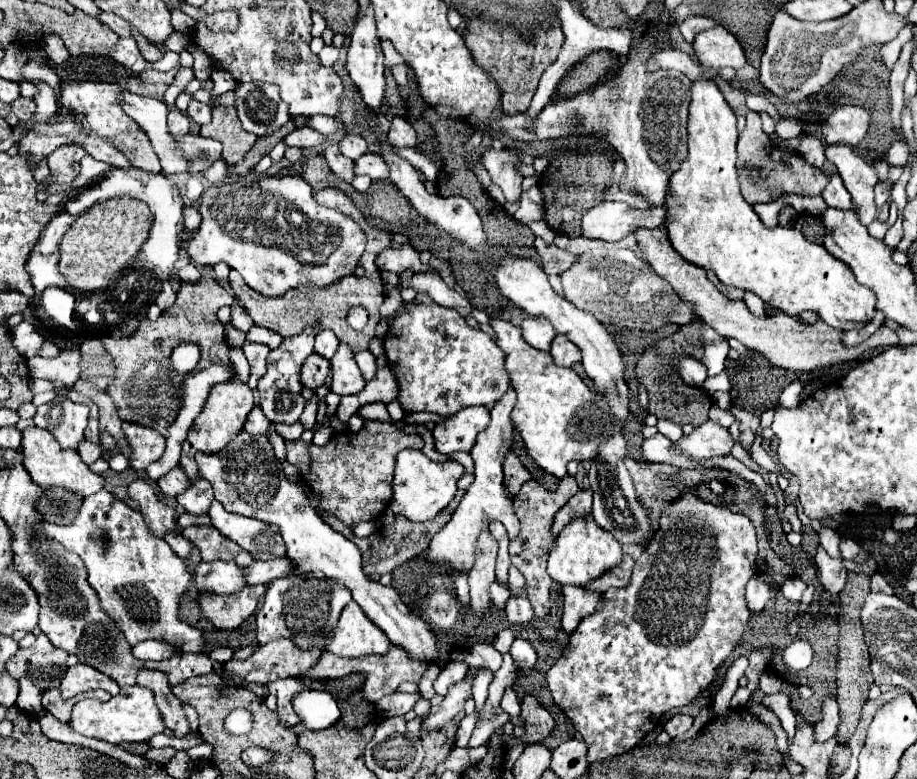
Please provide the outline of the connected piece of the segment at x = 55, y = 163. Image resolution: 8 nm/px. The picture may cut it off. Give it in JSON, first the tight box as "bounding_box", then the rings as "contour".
{"bounding_box":[44,144,86,194],"contour":[[[66,144],[56,148],[50,156],[48,156],[48,166],[50,166],[50,174],[54,178],[48,178],[44,184],[48,186],[46,190],[52,194],[64,192],[70,188],[72,180],[78,176],[78,170],[72,168],[76,166],[82,158],[86,156],[86,150],[78,144]]]}

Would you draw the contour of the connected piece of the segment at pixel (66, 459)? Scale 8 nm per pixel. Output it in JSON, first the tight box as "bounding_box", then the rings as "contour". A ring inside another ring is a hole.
{"bounding_box":[22,426,104,496],"contour":[[[38,426],[26,428],[22,434],[24,434],[24,438],[22,438],[22,452],[24,452],[22,464],[30,472],[32,480],[40,488],[56,488],[56,486],[62,486],[62,488],[68,488],[68,490],[78,492],[82,496],[88,496],[88,494],[94,494],[94,492],[102,490],[102,486],[104,486],[102,476],[94,474],[82,462],[78,450],[64,450],[64,448],[60,448],[60,444],[56,442],[56,438],[52,434],[48,434],[46,430],[40,430]]]}

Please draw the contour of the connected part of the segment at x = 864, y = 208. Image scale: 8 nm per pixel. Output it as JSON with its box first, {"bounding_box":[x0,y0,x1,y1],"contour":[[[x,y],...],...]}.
{"bounding_box":[826,144,880,226],"contour":[[[844,144],[826,146],[826,158],[836,164],[840,178],[852,196],[856,216],[864,226],[868,226],[880,216],[880,210],[874,204],[874,186],[878,182],[874,168]]]}

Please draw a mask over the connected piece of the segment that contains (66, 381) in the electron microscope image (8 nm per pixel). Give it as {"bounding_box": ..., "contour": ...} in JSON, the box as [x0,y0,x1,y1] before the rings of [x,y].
{"bounding_box":[27,348,80,388],"contour":[[[74,348],[74,350],[62,352],[58,358],[52,358],[52,360],[34,356],[34,358],[27,359],[27,364],[30,366],[32,379],[62,382],[66,388],[72,388],[76,384],[76,380],[80,378],[78,360],[80,360],[80,350]]]}

